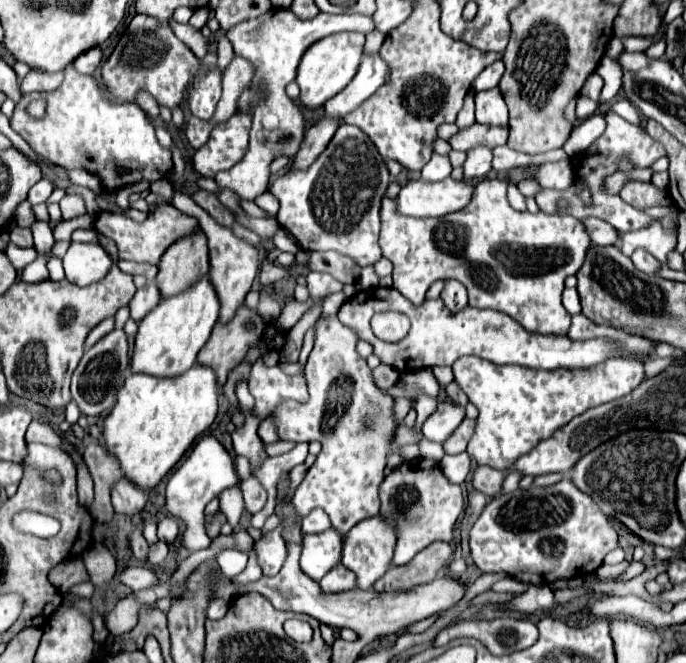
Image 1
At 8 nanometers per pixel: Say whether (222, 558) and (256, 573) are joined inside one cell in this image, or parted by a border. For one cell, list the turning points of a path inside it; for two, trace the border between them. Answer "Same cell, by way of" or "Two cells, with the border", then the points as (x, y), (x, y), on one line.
Two cells, with the border (232, 578), (239, 575), (246, 569), (249, 557), (246, 552)

